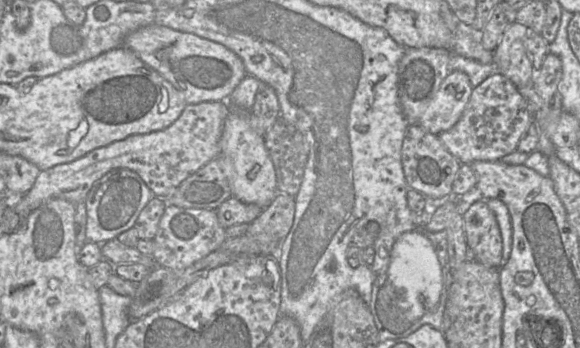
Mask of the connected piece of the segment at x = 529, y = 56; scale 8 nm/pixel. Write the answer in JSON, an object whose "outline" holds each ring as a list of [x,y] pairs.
{"outline":[[[514,22],[503,33],[493,51],[493,64],[496,71],[507,77],[517,88],[532,85],[533,79],[549,53],[549,43],[540,33]]]}

